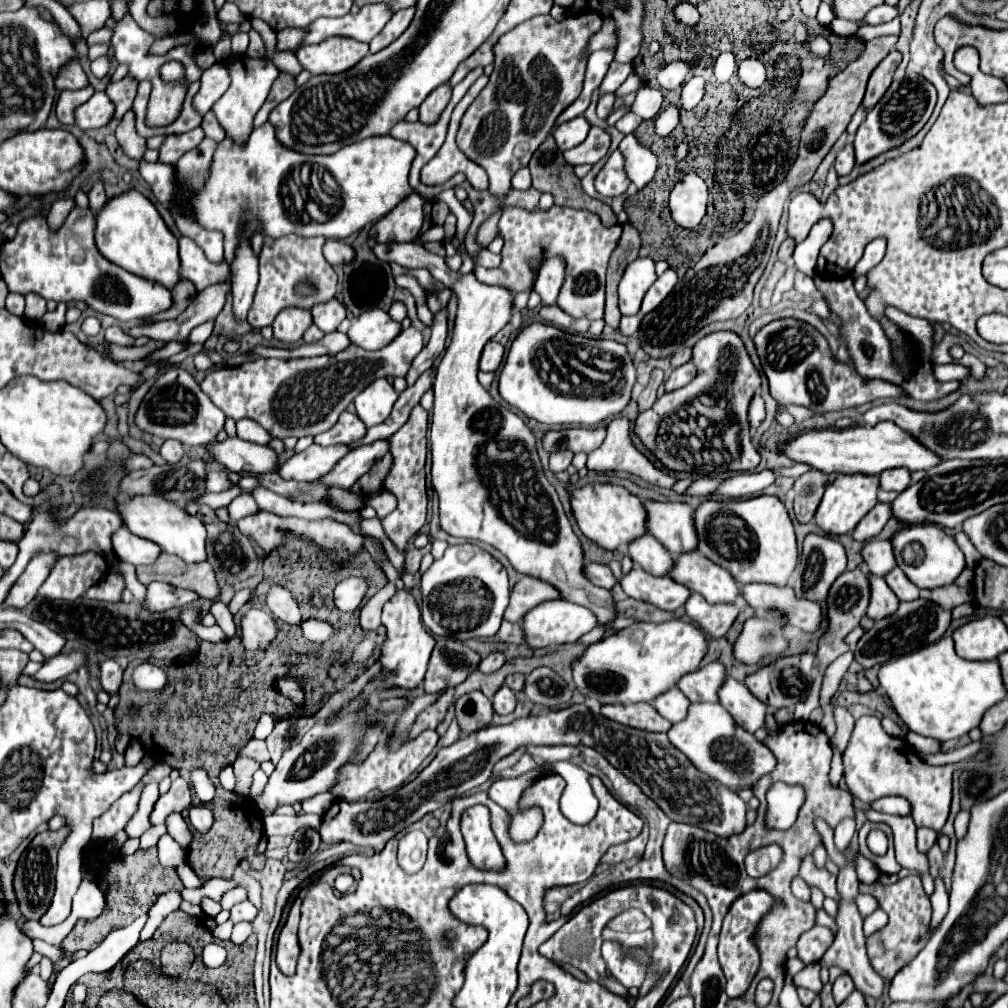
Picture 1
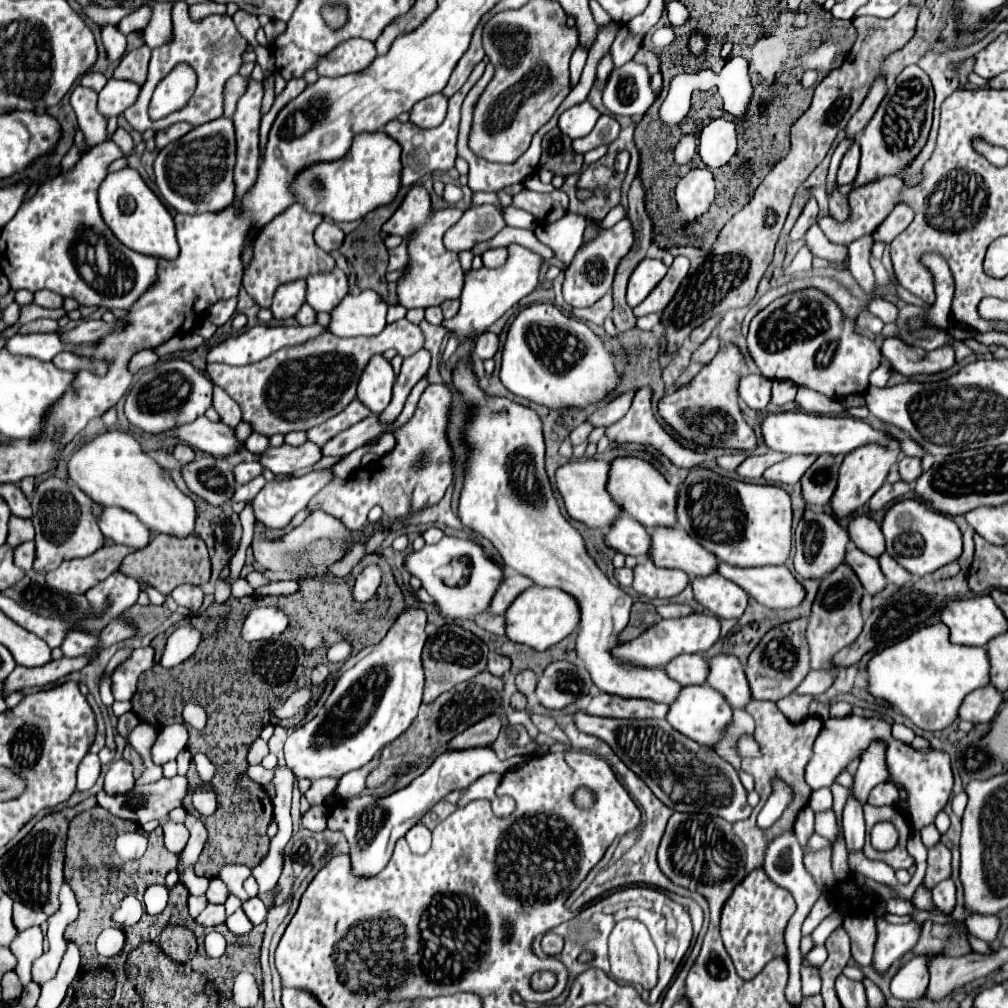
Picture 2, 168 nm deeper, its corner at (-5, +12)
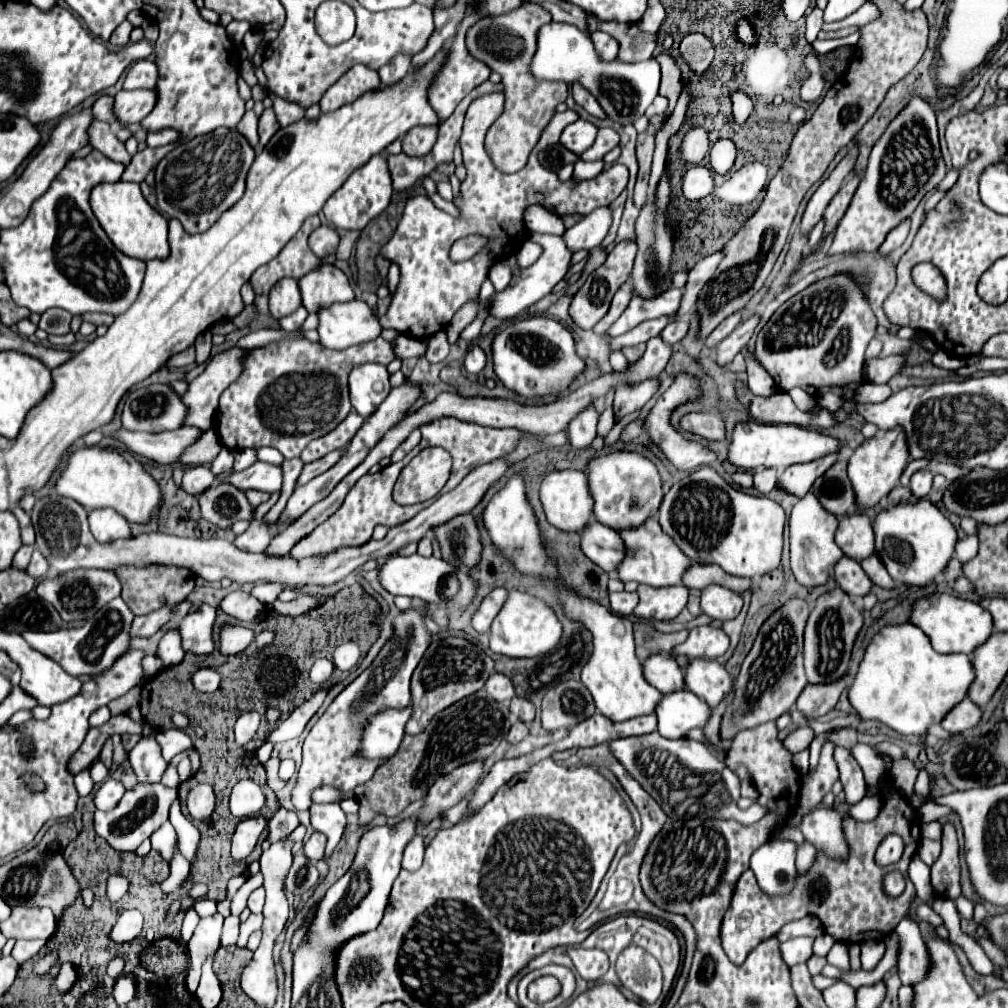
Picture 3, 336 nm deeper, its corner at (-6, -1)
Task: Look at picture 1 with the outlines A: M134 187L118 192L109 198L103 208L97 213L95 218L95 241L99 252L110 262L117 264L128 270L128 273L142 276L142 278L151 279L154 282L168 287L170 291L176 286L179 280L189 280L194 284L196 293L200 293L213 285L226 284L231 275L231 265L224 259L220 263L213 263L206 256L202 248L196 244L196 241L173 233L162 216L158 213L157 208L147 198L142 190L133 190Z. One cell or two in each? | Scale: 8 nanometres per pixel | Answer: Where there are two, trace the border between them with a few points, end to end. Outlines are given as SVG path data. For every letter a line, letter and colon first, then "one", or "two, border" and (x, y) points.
A: two, border (177, 236), (179, 258), (179, 279)

